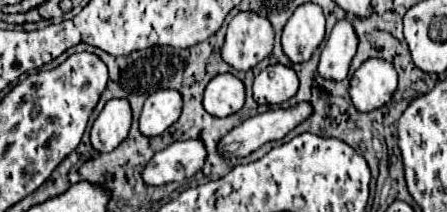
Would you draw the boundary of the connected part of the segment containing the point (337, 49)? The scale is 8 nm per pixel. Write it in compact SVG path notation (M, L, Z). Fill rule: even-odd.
M349 19L337 21L319 59L319 75L323 79L345 79L351 59L357 51L357 35Z

